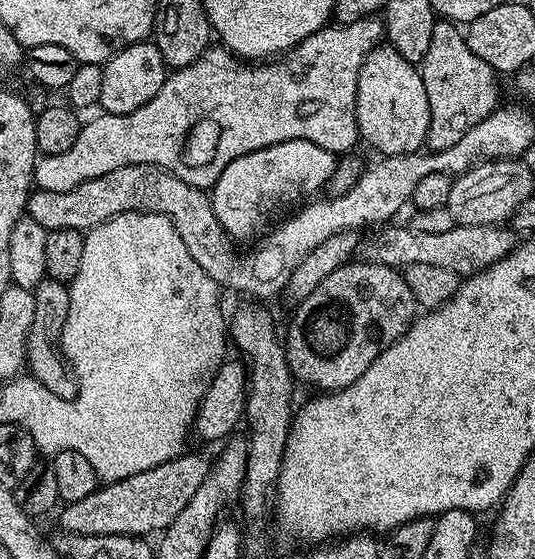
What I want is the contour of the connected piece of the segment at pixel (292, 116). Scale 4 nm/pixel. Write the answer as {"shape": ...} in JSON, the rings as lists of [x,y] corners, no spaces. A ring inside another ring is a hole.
{"shape":[[[368,17],[361,21],[353,21],[352,23],[322,27],[317,33],[302,39],[292,51],[288,51],[278,61],[244,61],[239,56],[231,54],[226,47],[212,45],[208,47],[205,54],[197,57],[197,61],[193,61],[193,65],[172,70],[161,85],[157,97],[153,97],[153,101],[145,101],[145,105],[141,105],[141,109],[133,109],[133,113],[125,113],[124,115],[99,113],[96,119],[91,119],[88,123],[86,120],[80,126],[77,133],[77,141],[73,141],[72,147],[66,153],[44,155],[36,162],[35,174],[33,176],[34,186],[38,190],[48,191],[49,193],[69,193],[69,189],[77,189],[77,185],[85,185],[85,181],[93,181],[93,177],[102,177],[105,173],[113,173],[113,169],[125,169],[125,165],[153,165],[163,171],[173,173],[177,178],[189,185],[210,189],[215,186],[217,177],[221,177],[221,173],[225,169],[225,165],[229,165],[229,161],[237,161],[237,157],[245,157],[245,153],[253,153],[257,149],[268,147],[269,145],[277,145],[281,141],[304,139],[305,141],[313,141],[313,145],[321,145],[321,149],[329,149],[336,153],[351,151],[354,149],[355,143],[358,144],[360,142],[357,109],[355,108],[359,70],[365,61],[365,57],[374,47],[380,46],[384,39],[385,24],[382,18]]]}

